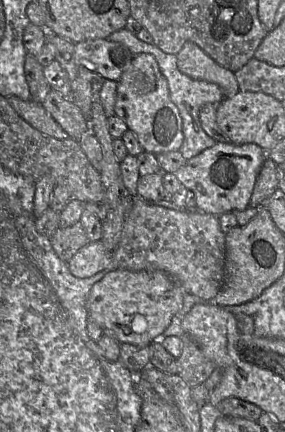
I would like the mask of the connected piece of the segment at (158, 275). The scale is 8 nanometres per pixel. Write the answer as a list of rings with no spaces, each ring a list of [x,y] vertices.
[[[114,268],[92,286],[87,299],[87,312],[89,317],[104,329],[104,333],[115,337],[120,344],[146,347],[155,341],[160,341],[172,318],[181,309],[185,295],[186,291],[183,287],[162,271],[131,271]]]

